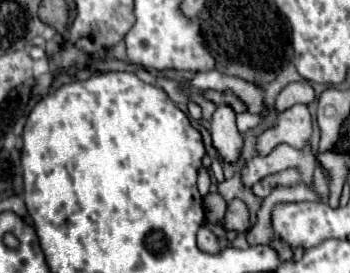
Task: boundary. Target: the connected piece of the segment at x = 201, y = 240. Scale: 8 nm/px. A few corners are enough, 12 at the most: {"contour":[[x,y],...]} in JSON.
{"contour":[[207,226],[197,232],[197,246],[207,254],[221,252],[219,238]]}

